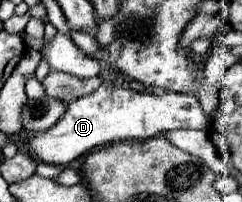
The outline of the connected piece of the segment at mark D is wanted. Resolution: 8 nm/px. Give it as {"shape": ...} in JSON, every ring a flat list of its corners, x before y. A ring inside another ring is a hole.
{"shape":[[104,79,104,85,100,85,98,91,68,103,66,113,58,119,56,125,34,135,28,141,28,153,42,163,66,167,70,161,98,145,124,139,150,139,162,133,162,129,176,129,176,109,194,109,194,129,204,129,204,111,194,95,138,93,132,89,116,87,110,79],[162,119,166,119,166,125]]}

